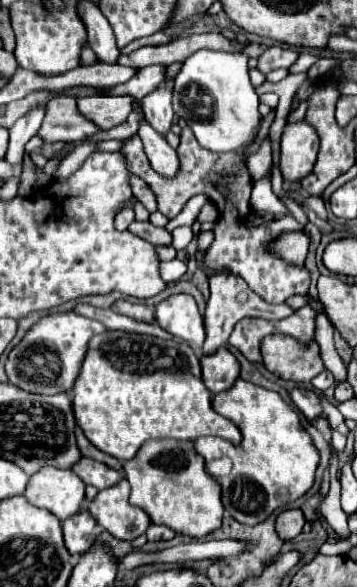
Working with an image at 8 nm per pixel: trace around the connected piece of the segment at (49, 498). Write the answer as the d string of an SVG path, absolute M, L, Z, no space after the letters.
M44 466L28 480L24 496L30 504L50 510L60 522L80 512L84 502L84 482L72 472Z

